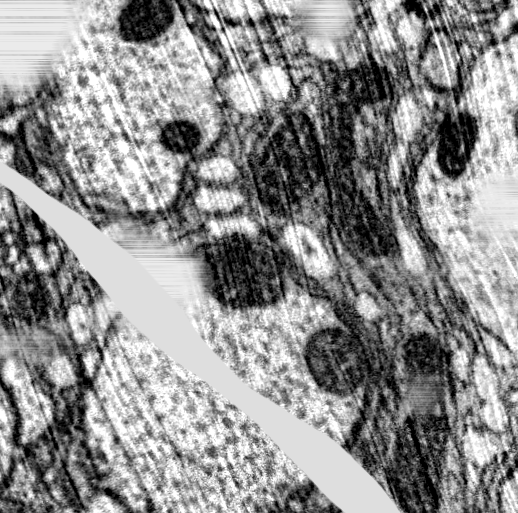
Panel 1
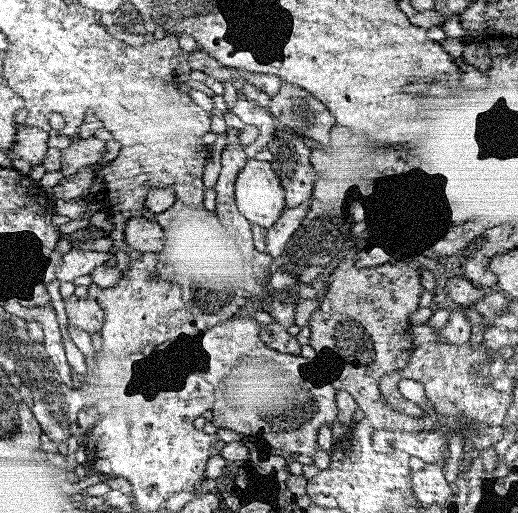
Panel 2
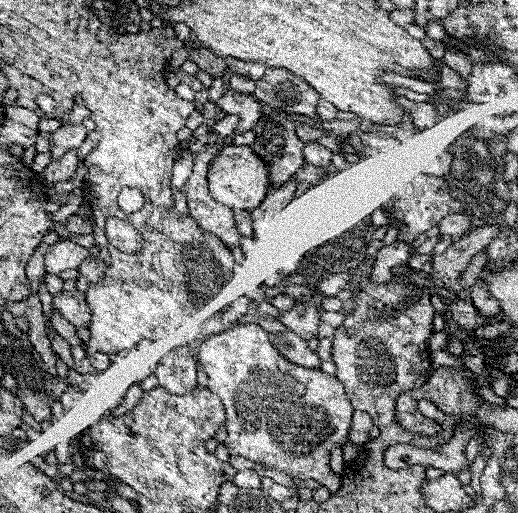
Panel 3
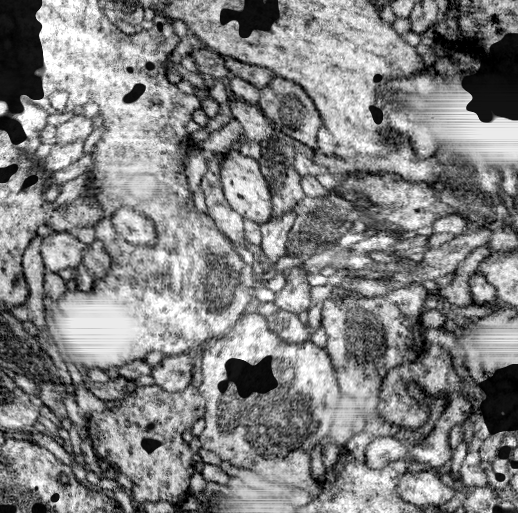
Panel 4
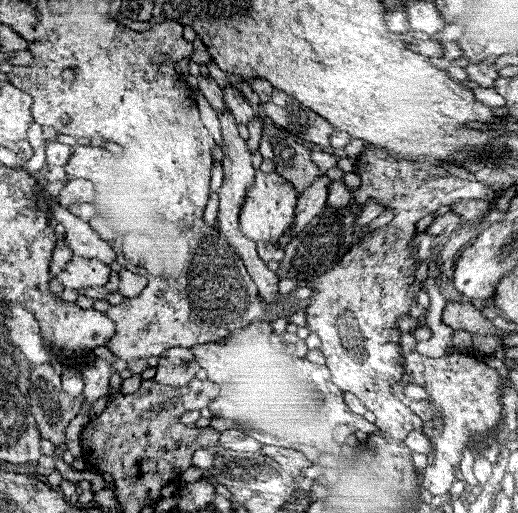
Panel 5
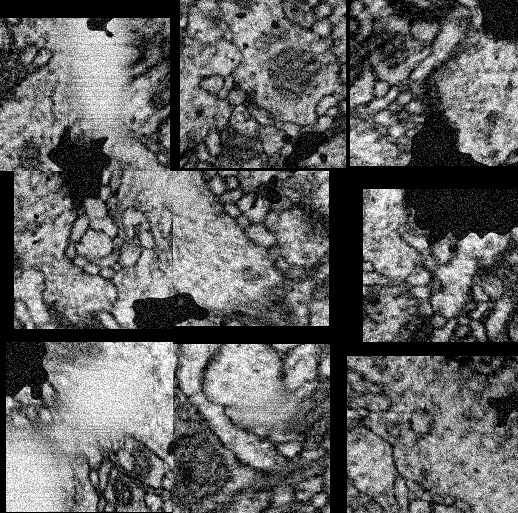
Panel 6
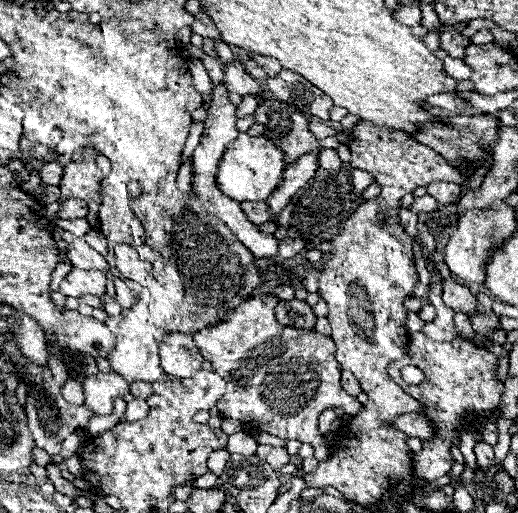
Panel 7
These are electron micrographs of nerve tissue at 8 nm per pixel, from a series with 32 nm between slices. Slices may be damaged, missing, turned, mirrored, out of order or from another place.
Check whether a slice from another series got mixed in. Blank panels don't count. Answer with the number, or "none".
1

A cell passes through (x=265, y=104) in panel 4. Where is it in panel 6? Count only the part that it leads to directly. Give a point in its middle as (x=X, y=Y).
(x=142, y=462)

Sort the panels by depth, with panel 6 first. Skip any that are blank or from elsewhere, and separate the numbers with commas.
6, 5, 7, 2, 3, 4

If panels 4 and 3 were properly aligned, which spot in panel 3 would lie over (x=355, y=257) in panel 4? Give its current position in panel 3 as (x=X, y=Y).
(x=375, y=274)

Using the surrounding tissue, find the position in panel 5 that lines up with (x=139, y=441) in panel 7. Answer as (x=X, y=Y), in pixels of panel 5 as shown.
(x=131, y=413)

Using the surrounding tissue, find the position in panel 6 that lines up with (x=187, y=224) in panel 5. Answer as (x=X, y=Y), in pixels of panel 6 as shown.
(x=170, y=201)

